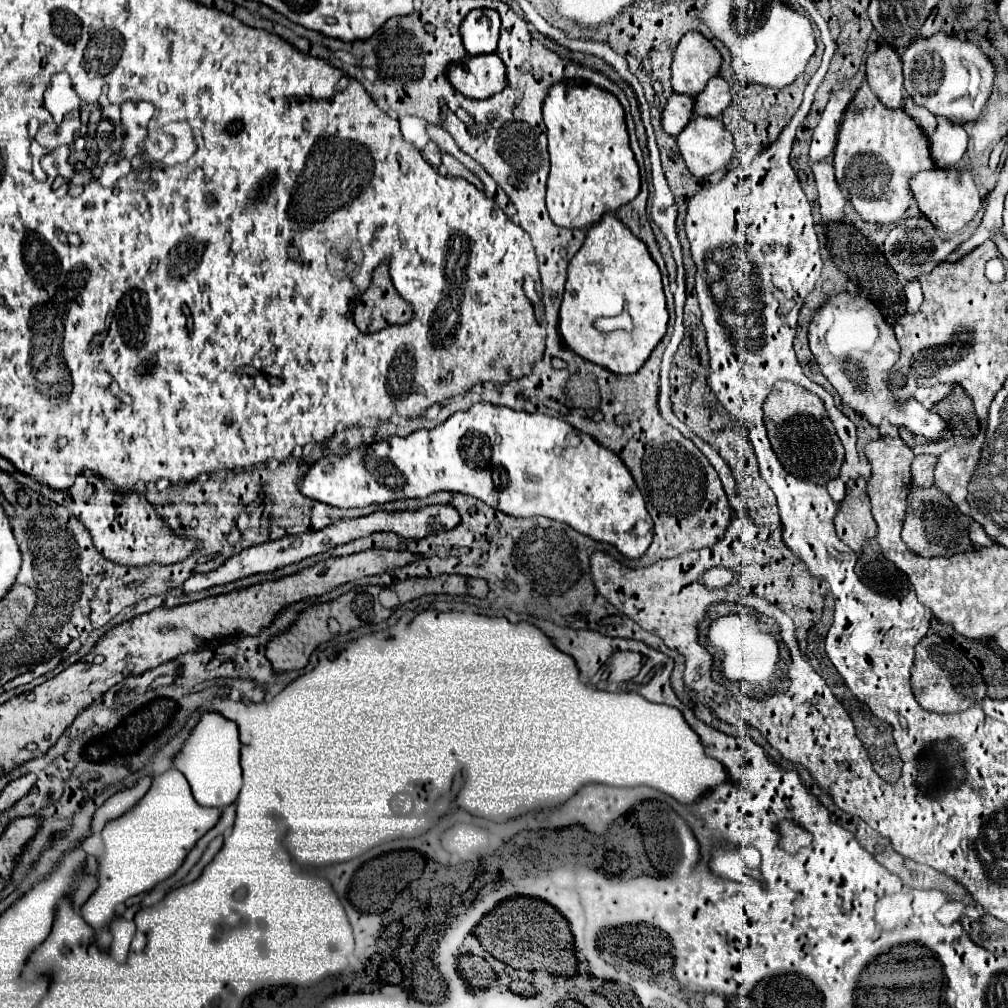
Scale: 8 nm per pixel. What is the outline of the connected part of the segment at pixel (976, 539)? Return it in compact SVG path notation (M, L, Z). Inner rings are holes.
M970 524L970 534L968 534L968 536L970 536L970 540L972 540L974 544L982 544L982 546L984 546L984 544L986 544L986 546L988 546L988 544L994 544L994 542L984 534L984 530L982 530L978 524Z

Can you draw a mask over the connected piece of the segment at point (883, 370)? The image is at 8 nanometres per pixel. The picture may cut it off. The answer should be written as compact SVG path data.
M850 292L830 296L814 314L808 326L808 344L820 366L820 372L836 388L842 404L864 416L872 426L880 426L882 420L892 426L904 426L912 434L926 436L928 440L940 440L948 422L932 410L922 408L912 400L912 410L896 410L898 404L888 388L888 372L900 358L900 344L896 334L884 322L884 314L866 298Z

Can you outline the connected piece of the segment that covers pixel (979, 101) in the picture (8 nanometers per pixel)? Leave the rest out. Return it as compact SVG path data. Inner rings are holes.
M938 32L930 38L914 40L900 58L904 64L904 88L918 106L958 124L972 122L980 116L992 94L994 68L976 44Z

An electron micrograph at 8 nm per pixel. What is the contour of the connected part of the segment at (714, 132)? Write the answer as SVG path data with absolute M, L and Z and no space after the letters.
M692 116L676 144L686 168L698 178L724 168L734 154L734 138L718 118Z

